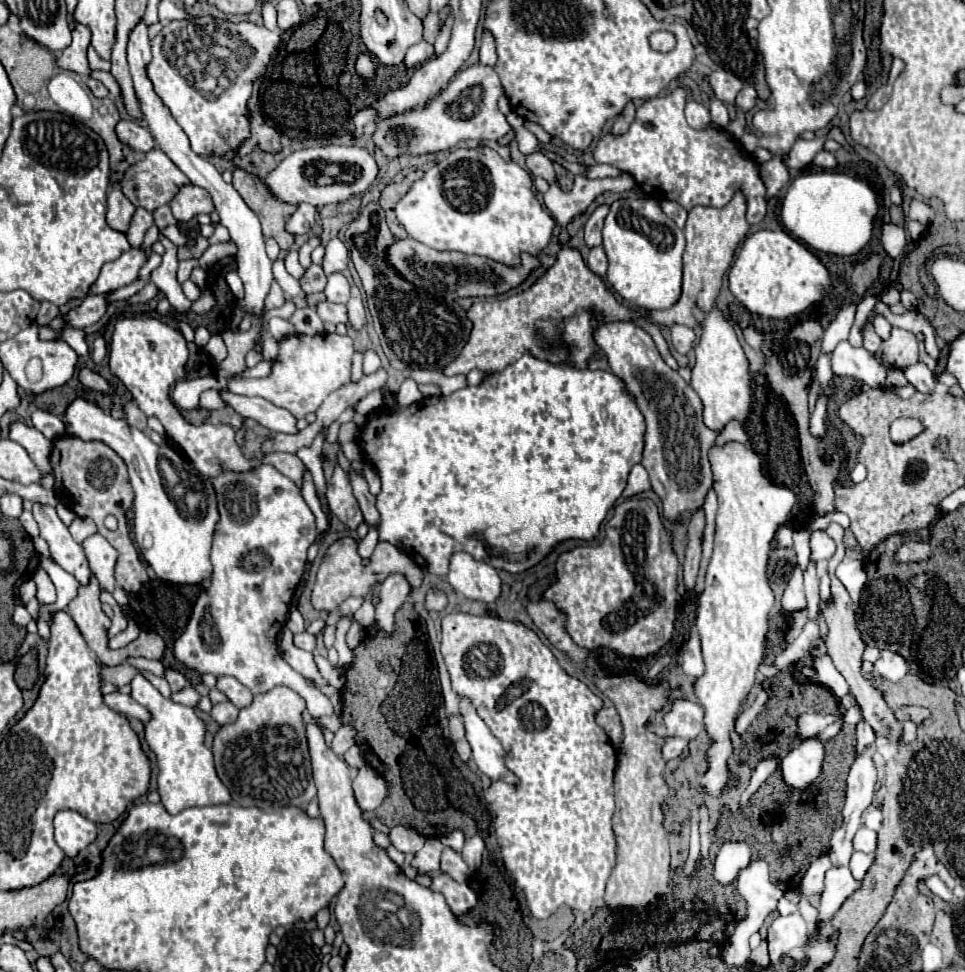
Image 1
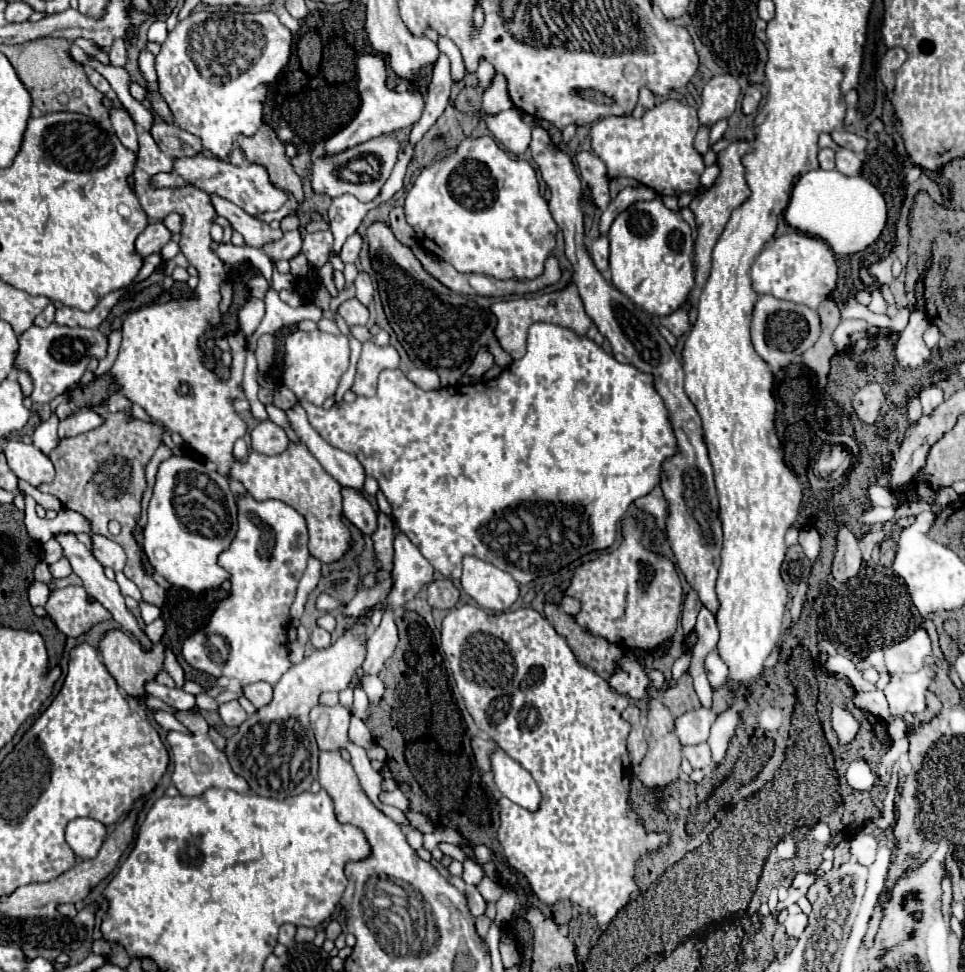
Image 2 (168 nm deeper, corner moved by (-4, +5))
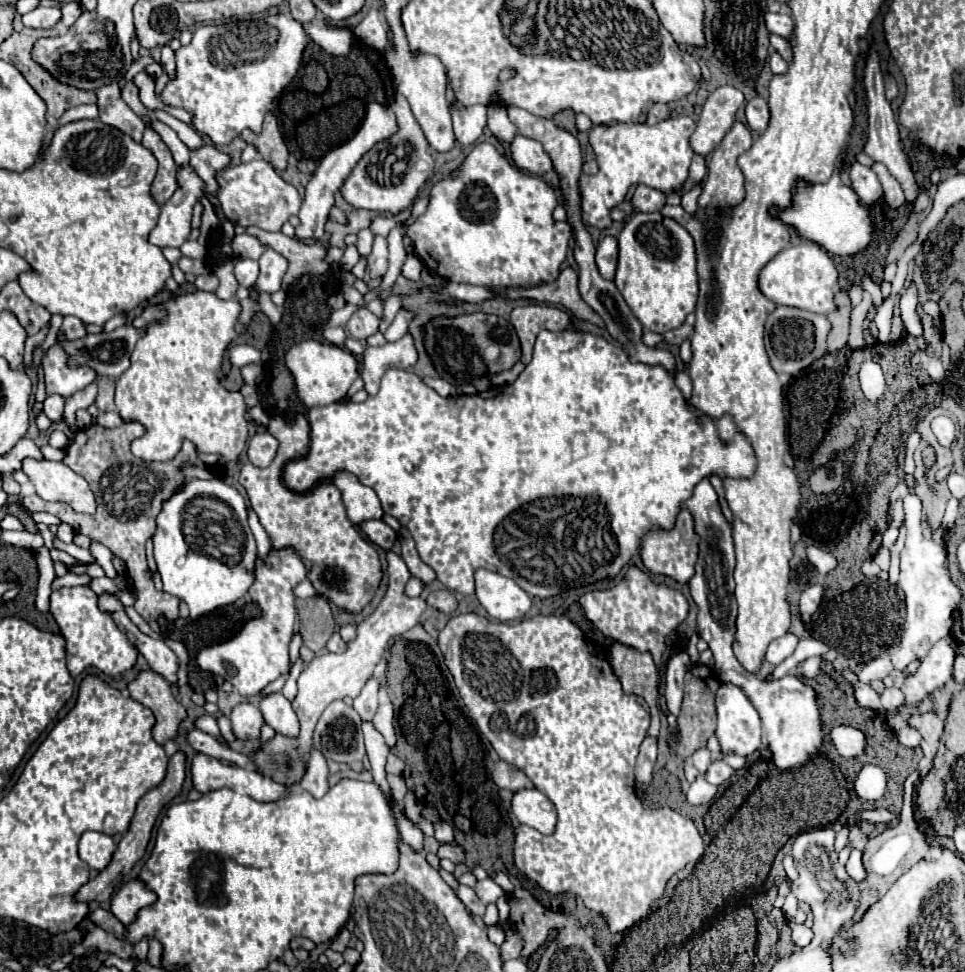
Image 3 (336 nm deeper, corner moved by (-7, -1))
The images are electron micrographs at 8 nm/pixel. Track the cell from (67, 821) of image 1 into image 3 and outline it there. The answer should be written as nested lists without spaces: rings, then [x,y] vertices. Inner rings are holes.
[[[87,831],[79,839],[79,857],[95,871],[103,871],[113,857],[115,843],[109,835]]]

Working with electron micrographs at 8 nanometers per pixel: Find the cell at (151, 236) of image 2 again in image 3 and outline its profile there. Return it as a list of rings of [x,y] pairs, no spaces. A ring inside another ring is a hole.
[[[191,165],[177,167],[177,183],[177,191],[161,207],[159,221],[149,235],[157,247],[181,247],[189,239],[193,207],[205,197],[205,181]]]

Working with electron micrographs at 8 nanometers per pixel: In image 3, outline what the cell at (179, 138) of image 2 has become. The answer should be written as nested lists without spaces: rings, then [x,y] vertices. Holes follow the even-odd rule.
[[[205,145],[191,153],[191,161],[193,161],[193,167],[197,169],[197,173],[201,173],[201,179],[207,183],[211,195],[217,195],[217,191],[219,191],[217,173],[231,165],[231,157],[217,151],[213,145]]]

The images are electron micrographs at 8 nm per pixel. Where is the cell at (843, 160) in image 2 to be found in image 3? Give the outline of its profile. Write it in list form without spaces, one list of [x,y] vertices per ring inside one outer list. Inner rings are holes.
[[[853,163],[851,169],[849,169],[849,175],[851,175],[851,181],[853,181],[853,189],[857,191],[857,195],[869,203],[869,205],[875,205],[881,197],[883,197],[883,189],[881,189],[881,183],[877,179],[877,175],[861,165],[861,163]]]

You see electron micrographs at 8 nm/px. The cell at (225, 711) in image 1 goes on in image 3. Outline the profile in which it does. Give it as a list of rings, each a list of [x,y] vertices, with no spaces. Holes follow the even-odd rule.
[[[241,703],[233,709],[231,723],[233,723],[233,733],[237,735],[237,739],[249,741],[249,739],[259,739],[265,719],[263,719],[263,713],[259,711],[257,705]]]

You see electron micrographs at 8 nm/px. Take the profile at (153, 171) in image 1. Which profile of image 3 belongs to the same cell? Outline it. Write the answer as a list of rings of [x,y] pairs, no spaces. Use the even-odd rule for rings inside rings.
[[[255,159],[249,163],[241,163],[233,169],[225,169],[219,181],[219,201],[223,205],[227,219],[231,219],[233,225],[255,225],[263,231],[281,231],[283,223],[291,215],[297,215],[301,207],[299,191],[293,185],[285,183],[277,175],[277,171],[263,159]]]

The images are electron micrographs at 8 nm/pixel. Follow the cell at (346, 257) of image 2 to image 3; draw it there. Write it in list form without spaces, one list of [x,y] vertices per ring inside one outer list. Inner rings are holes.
[[[363,229],[363,231],[359,231],[359,235],[357,235],[357,249],[359,249],[359,253],[361,255],[369,255],[369,249],[371,249],[371,245],[373,245],[373,233],[371,233],[371,229]]]

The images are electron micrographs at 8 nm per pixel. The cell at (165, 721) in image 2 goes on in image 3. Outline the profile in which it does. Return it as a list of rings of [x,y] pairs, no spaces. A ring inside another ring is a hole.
[[[195,729],[189,733],[189,743],[199,751],[199,753],[205,753],[209,757],[215,757],[215,759],[225,759],[225,761],[231,761],[239,767],[249,767],[249,763],[253,763],[253,759],[249,759],[247,755],[241,755],[233,749],[225,749],[215,737]]]

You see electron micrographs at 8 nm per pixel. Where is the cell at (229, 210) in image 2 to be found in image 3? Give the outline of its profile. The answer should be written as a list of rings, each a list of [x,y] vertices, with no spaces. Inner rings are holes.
[[[247,229],[247,233],[255,235],[257,239],[261,239],[263,245],[279,251],[289,261],[281,284],[285,291],[297,280],[299,275],[305,275],[305,273],[323,275],[323,273],[331,271],[331,265],[325,261],[327,249],[331,247],[329,245],[329,239],[331,239],[329,233],[325,233],[321,239],[317,239],[311,245],[301,243],[295,237],[285,237],[283,233],[265,233],[263,229]]]

